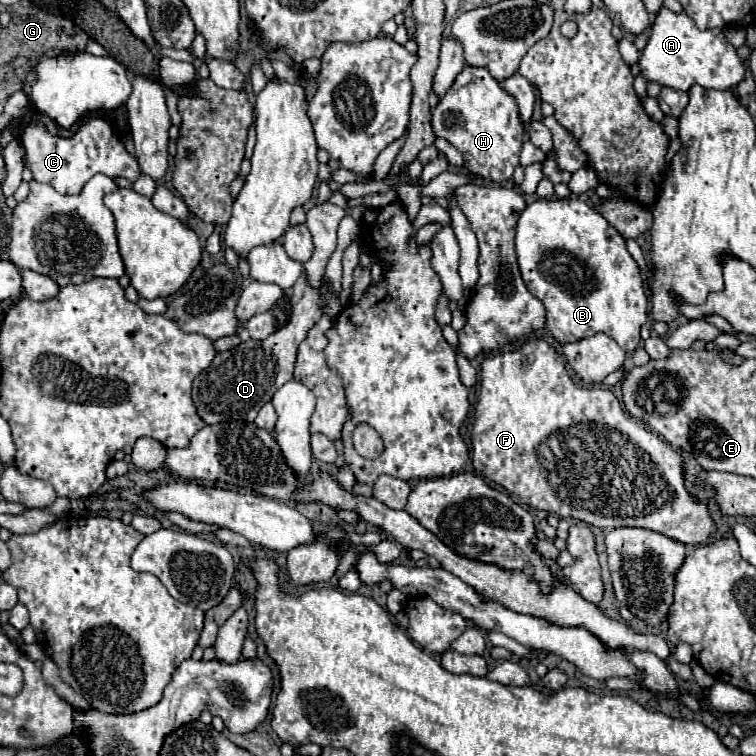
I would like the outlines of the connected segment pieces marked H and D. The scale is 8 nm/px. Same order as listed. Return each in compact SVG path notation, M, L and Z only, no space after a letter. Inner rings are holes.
M464 66L452 88L432 110L432 128L436 136L456 146L466 170L474 176L502 184L512 178L514 168L520 164L524 126L518 116L518 106L486 68Z
M302 276L292 288L292 298L290 298L292 310L290 310L290 320L286 326L282 326L280 330L270 334L266 340L262 340L260 342L262 348L258 348L256 340L248 340L232 350L218 352L214 356L214 360L210 362L210 366L194 378L192 400L194 400L196 412L204 424L222 422L224 414L232 420L252 422L256 418L258 410L266 402L272 400L274 392L280 386L284 386L288 380L292 380L298 344L306 338L308 330L322 316L320 294L324 292L324 288L326 288L326 280L324 280L322 288L314 290L306 284L306 278ZM262 354L264 354L264 360L262 360Z

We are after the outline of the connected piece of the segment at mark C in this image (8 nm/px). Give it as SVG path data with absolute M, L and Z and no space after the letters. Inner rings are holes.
M80 116L78 130L68 138L52 134L40 122L30 122L22 132L22 146L26 150L24 164L32 170L34 180L52 186L60 194L82 192L84 184L98 172L102 172L110 178L120 176L130 182L134 182L140 176L138 162L126 152L124 144L120 142L120 138L114 132L114 128L102 118Z

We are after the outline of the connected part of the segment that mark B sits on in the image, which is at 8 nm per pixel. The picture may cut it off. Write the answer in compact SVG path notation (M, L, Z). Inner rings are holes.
M576 196L536 200L528 204L516 226L516 256L522 280L526 288L544 304L546 328L560 344L604 332L614 338L626 352L634 352L642 340L640 326L646 322L648 300L644 282L640 278L638 264L626 250L624 238L598 210L578 200Z

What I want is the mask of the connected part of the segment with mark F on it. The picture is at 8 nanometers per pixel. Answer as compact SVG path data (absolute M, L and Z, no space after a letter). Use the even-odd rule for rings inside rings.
M532 340L518 352L502 352L482 362L480 398L474 416L474 470L536 510L608 530L620 526L646 528L682 544L702 544L716 528L708 508L686 494L680 454L642 422L632 420L610 390L588 390L574 384L562 358L544 340Z

